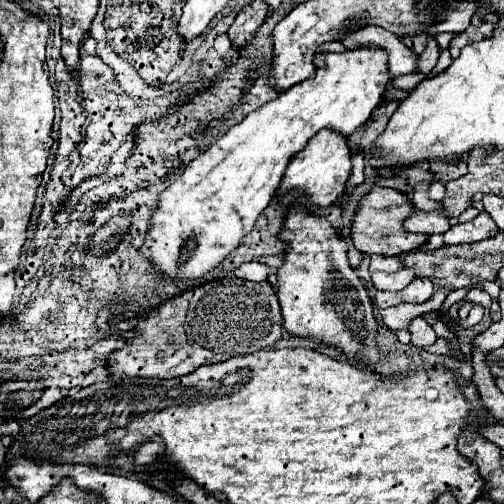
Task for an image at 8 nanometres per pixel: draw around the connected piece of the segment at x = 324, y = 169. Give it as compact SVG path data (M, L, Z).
M321 130L313 136L313 140L309 140L309 144L301 152L297 152L291 158L289 168L285 170L285 176L279 186L279 198L283 198L291 190L301 190L305 192L305 198L311 202L311 206L319 208L331 206L345 192L345 182L349 174L351 174L351 152L347 146L347 138L337 136L335 132Z

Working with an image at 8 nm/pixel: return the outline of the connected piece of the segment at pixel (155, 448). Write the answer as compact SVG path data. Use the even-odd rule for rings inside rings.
M151 440L149 444L143 444L141 448L137 448L137 466L145 466L149 464L149 460L153 460L153 456L157 456L157 452L161 452L161 440Z

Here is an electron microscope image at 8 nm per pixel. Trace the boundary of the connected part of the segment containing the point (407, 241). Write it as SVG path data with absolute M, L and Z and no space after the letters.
M373 186L371 192L367 192L361 198L361 202L353 214L351 240L353 240L355 248L363 254L381 254L381 256L397 256L403 252L417 250L419 246L423 246L427 242L427 236L417 236L417 234L405 232L401 228L401 220L405 216L409 216L409 212L413 212L413 206L409 206L409 200L405 198L405 194L401 194L393 188Z

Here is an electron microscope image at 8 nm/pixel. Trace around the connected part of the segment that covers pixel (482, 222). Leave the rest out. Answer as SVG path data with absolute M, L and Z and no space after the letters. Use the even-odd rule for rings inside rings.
M481 210L473 220L451 226L443 234L443 240L445 244L473 244L473 242L481 242L485 238L495 236L495 232L497 232L495 222L485 210Z

